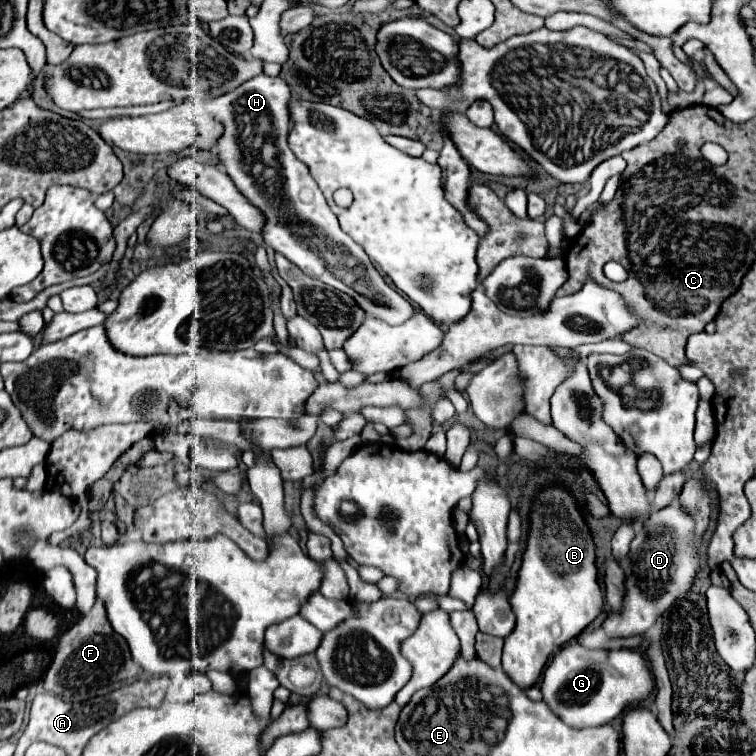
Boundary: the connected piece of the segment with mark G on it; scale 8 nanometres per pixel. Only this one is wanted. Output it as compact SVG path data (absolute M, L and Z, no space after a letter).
M569 642L553 656L543 672L543 702L555 716L575 728L591 728L613 722L623 710L641 704L653 690L651 670L645 658L633 650L589 650Z

